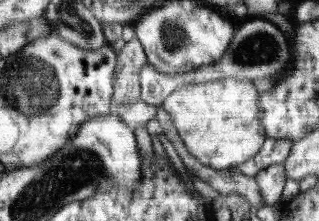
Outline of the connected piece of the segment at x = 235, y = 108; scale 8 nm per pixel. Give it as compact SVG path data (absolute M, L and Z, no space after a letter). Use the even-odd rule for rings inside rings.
M220 78L186 84L166 97L161 106L170 115L188 152L212 169L229 169L254 157L264 143L266 131L262 127L259 103L261 97L252 81L228 85Z

